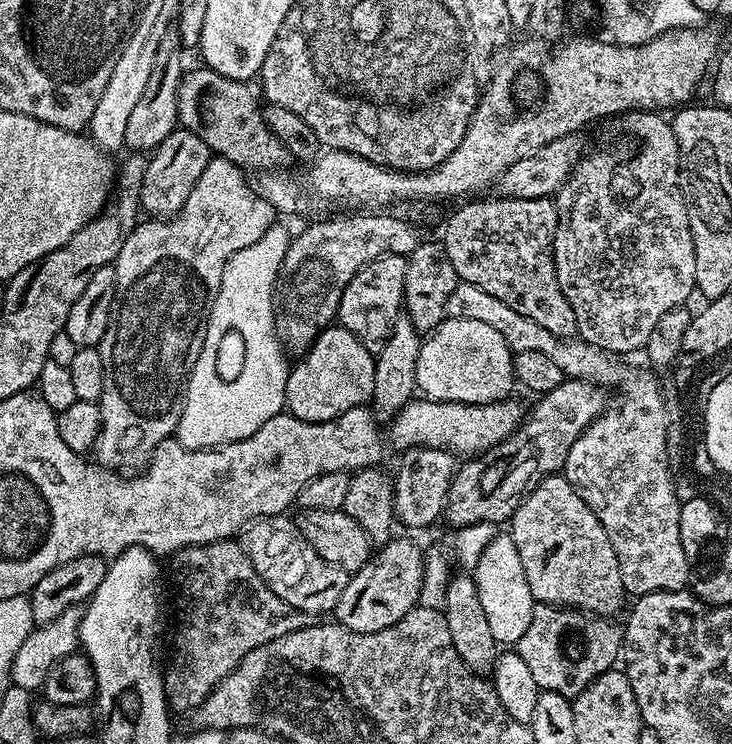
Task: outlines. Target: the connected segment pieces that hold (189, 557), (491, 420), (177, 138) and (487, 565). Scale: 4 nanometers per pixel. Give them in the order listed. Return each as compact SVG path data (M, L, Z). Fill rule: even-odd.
M235 539L219 540L209 544L195 544L192 548L183 548L171 557L172 592L176 595L176 637L172 640L172 657L163 669L164 697L168 700L173 713L195 713L206 702L208 695L216 689L258 646L270 642L279 636L290 634L294 630L309 628L314 623L311 612L300 612L294 606L282 602L266 582L254 570L250 558L246 558L244 549Z
M413 398L391 421L392 444L397 453L408 448L441 448L457 458L475 458L501 444L524 420L525 405L512 399L495 400L493 404L456 404L452 400Z
M177 127L176 132L170 134L170 138L166 138L166 142L162 142L162 146L158 146L155 152L147 157L148 165L140 192L141 209L144 208L147 211L145 213L154 218L174 216L185 204L186 198L190 198L190 190L194 190L198 178L202 178L202 170L206 170L213 155L206 142L198 138L198 134L188 128Z
M496 535L482 550L474 569L474 579L482 610L486 610L486 618L490 621L490 630L497 645L516 645L522 634L526 634L526 626L530 626L534 601L530 596L526 574L522 570L522 558L518 558L518 546L512 541L511 535Z

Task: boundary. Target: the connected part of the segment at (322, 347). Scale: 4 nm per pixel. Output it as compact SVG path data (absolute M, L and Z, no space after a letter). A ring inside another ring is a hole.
M329 326L318 334L308 351L289 367L282 397L287 411L306 422L337 420L346 410L365 407L372 399L376 357L350 330Z

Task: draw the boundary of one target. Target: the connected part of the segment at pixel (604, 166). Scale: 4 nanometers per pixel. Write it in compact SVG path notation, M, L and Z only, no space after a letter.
M625 112L619 117L621 136L616 144L609 148L600 148L597 152L589 151L581 155L576 169L568 175L567 182L560 187L554 197L556 205L556 233L552 239L552 261L558 274L558 286L562 286L562 294L566 294L566 302L570 302L570 310L574 310L576 331L579 339L593 344L603 352L621 354L620 352L636 352L645 347L654 326L658 326L658 318L670 310L687 305L688 299L696 292L696 259L694 258L694 242L692 232L688 228L688 202L680 184L680 151L678 138L674 138L674 130L667 119L663 120L660 112Z

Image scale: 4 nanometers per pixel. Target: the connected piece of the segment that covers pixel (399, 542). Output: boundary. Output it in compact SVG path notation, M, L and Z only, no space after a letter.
M400 535L383 545L368 563L349 575L346 590L342 590L334 609L335 623L358 634L374 634L394 626L398 618L406 618L420 603L425 555L425 549Z

